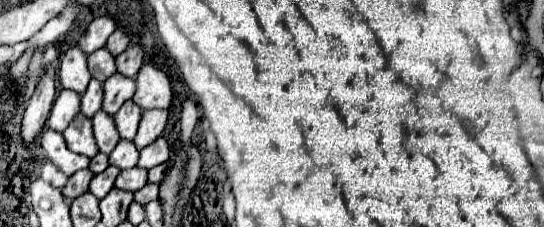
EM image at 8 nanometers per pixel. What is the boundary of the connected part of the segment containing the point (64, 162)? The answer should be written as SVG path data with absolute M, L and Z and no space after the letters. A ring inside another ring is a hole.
M46 128L46 130L42 132L40 144L42 144L42 148L46 150L46 156L48 156L66 176L72 176L76 170L88 168L88 164L90 164L90 158L72 152L72 150L66 146L66 140L64 140L62 132L56 132L56 130L52 130L52 128Z

